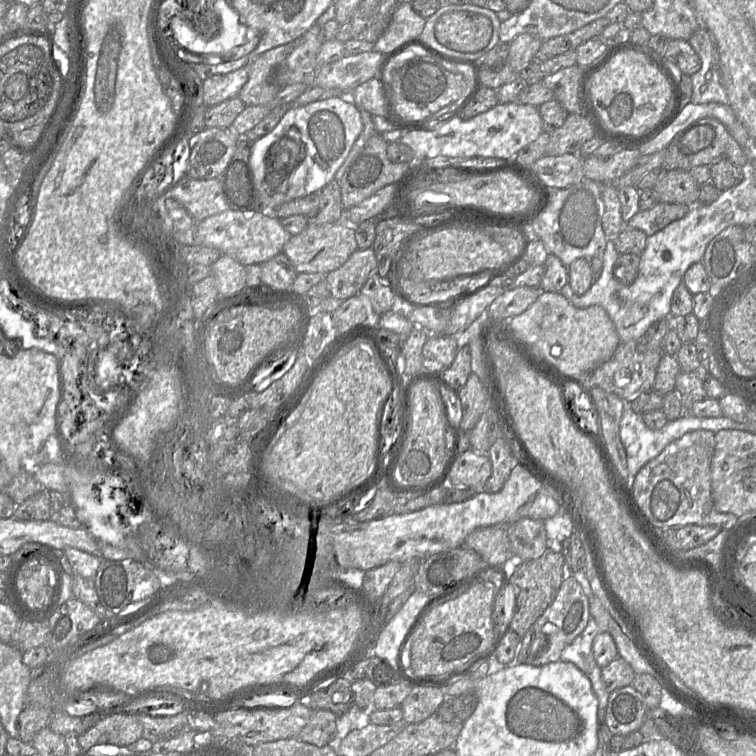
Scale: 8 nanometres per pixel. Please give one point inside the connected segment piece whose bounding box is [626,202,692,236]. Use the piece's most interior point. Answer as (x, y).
(651, 221)

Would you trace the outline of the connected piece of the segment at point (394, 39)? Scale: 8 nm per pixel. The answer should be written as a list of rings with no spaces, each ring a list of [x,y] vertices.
[[[399,3],[386,31],[374,43],[374,50],[384,53],[420,39],[426,19],[416,13],[411,3]]]

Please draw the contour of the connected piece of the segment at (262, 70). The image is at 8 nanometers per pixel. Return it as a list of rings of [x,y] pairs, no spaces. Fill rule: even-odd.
[[[297,41],[272,48],[254,59],[250,65],[249,78],[238,97],[246,106],[268,105],[279,88],[273,83],[275,68],[297,47]]]

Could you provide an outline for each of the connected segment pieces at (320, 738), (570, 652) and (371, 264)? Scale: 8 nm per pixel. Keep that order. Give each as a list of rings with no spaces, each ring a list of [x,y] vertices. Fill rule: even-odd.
[[[312,710],[309,722],[296,738],[319,747],[332,743],[336,735],[336,718],[337,716],[329,710]]]
[[[590,618],[586,627],[561,652],[560,660],[575,664],[591,681],[593,692],[598,699],[599,725],[604,723],[605,709],[610,693],[601,677],[602,668],[596,663],[592,653],[592,643],[599,633],[599,627],[593,618]]]
[[[372,247],[357,249],[341,267],[326,274],[330,296],[345,301],[359,294],[376,267],[377,258]]]

